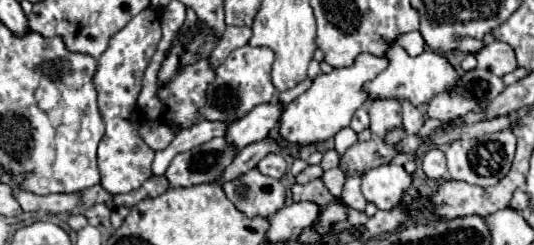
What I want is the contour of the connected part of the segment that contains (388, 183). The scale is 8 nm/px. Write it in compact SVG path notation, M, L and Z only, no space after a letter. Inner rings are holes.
M393 164L373 168L361 180L363 196L379 210L391 210L393 206L397 206L405 190L411 186L411 176L405 172L405 168Z

